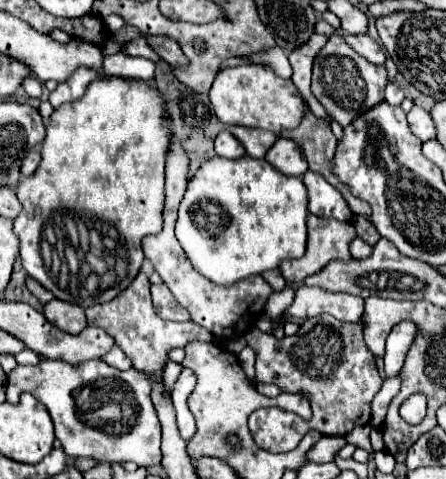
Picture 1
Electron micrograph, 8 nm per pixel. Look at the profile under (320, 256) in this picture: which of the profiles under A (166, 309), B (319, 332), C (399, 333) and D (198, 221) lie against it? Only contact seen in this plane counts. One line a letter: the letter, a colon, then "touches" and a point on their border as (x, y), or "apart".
A: apart
B: apart
C: apart
D: touches (305, 247)

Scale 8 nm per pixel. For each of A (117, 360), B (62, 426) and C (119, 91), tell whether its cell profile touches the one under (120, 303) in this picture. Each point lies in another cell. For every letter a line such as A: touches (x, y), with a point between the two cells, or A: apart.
A: touches (126, 355)
B: touches (145, 371)
C: touches (117, 295)

